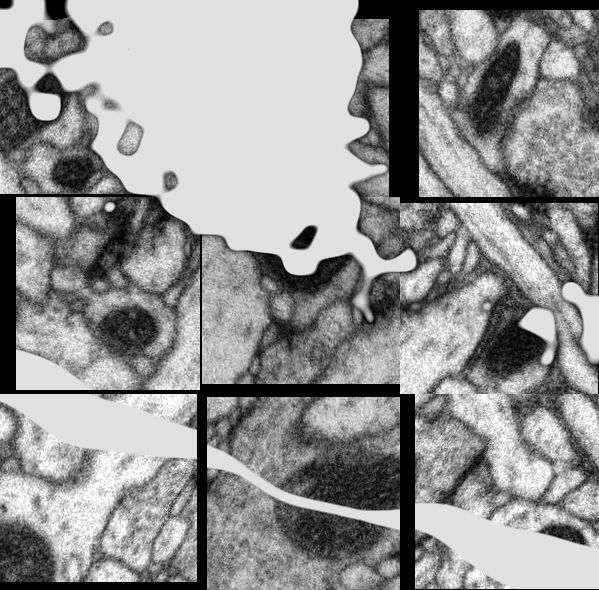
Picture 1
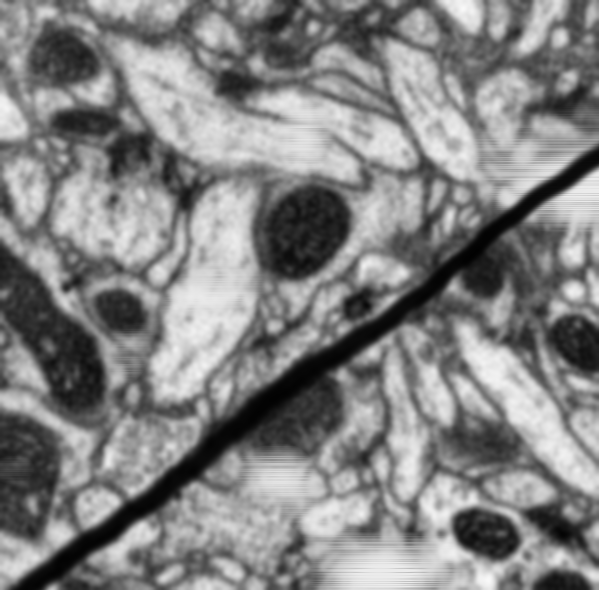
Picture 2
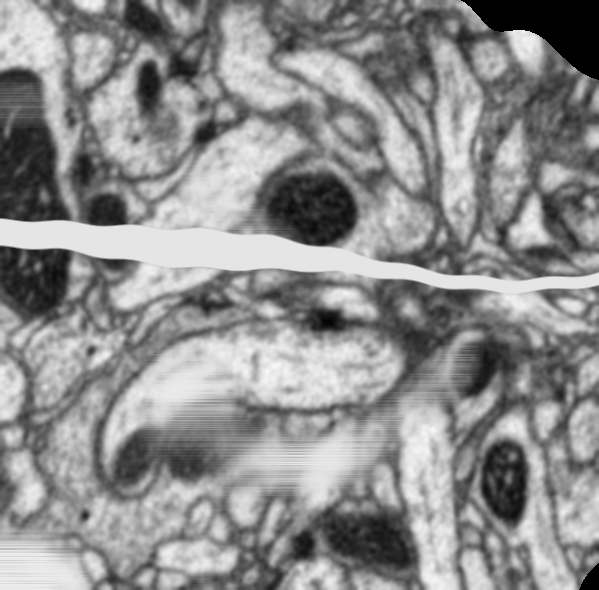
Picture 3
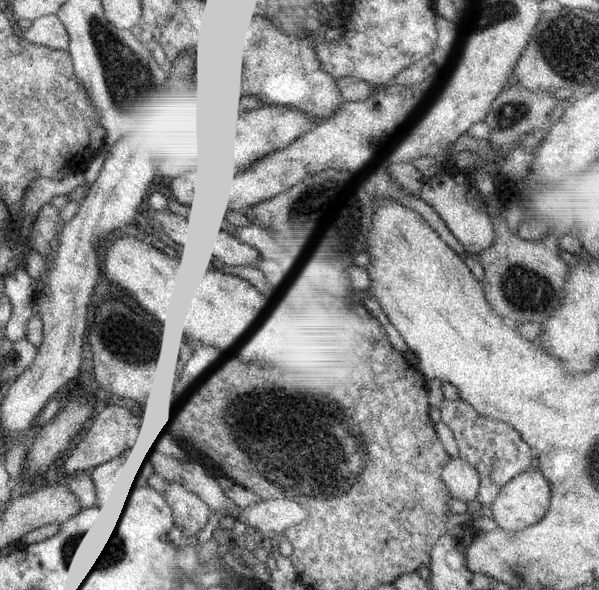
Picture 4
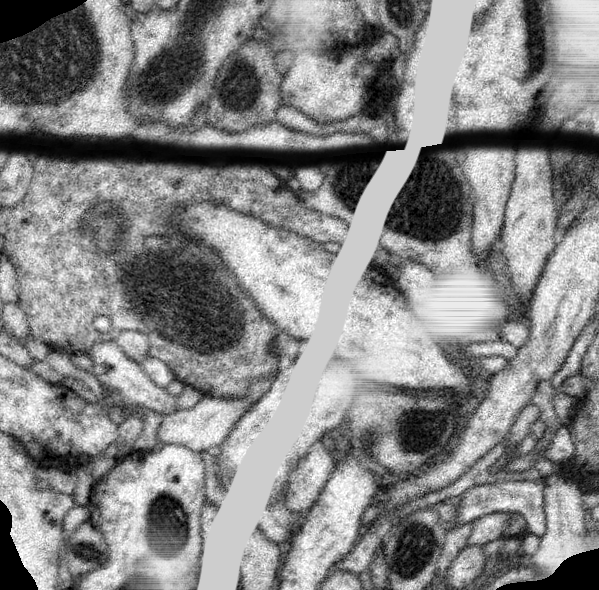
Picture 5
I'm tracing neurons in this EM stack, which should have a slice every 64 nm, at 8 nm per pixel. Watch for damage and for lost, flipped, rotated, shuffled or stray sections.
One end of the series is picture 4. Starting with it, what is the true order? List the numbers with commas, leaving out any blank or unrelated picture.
4, 1, 5, 2, 3

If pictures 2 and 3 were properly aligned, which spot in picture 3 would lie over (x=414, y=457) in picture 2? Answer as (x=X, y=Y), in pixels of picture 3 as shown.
(x=304, y=530)

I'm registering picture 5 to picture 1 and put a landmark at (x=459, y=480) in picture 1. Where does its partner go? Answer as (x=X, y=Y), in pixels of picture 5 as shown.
(x=221, y=403)

